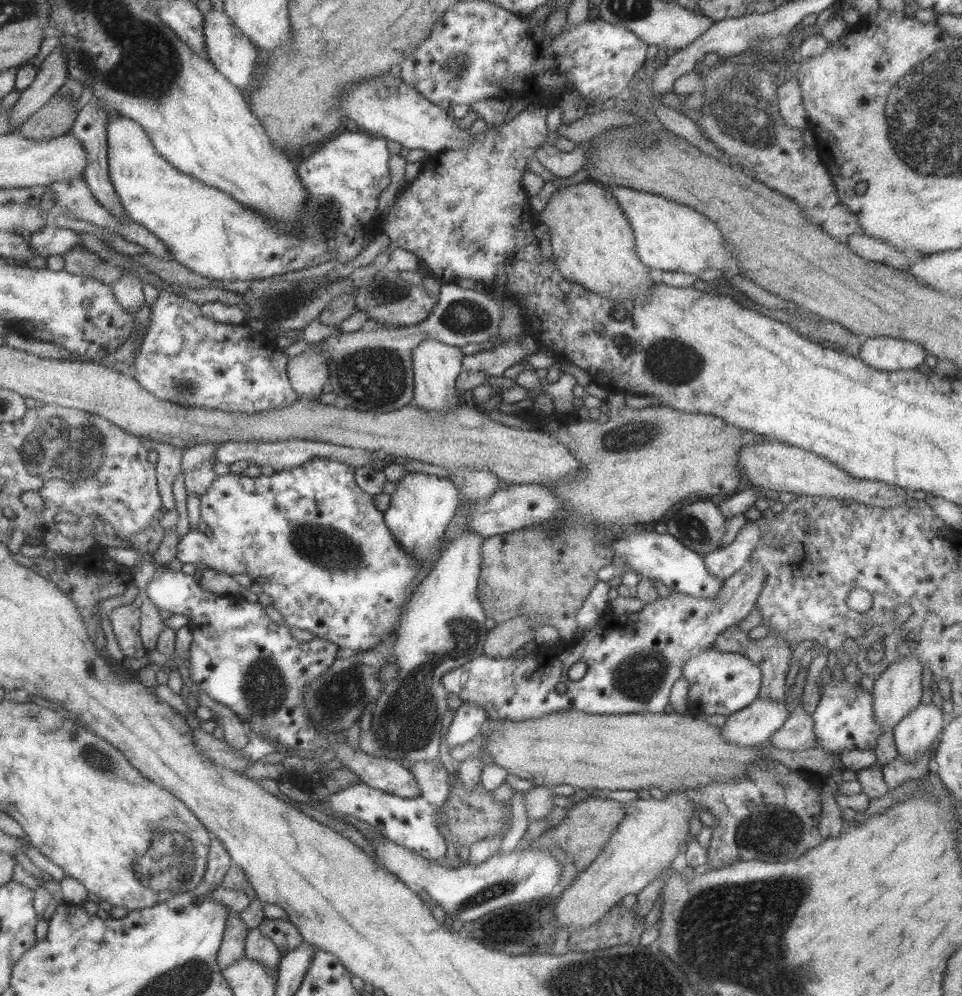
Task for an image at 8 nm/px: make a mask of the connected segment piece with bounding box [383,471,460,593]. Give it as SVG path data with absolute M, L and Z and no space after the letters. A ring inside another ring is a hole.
M407 471L395 484L397 488L390 495L390 506L383 512L383 517L389 533L399 542L398 546L418 561L420 570L409 585L412 593L419 582L432 572L441 555L441 539L459 510L460 495L450 479L422 472Z

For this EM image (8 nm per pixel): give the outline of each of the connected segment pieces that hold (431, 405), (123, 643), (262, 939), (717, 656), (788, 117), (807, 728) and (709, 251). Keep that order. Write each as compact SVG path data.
M427 338L421 340L413 350L411 350L413 398L412 404L421 410L435 410L435 412L447 412L462 406L461 394L455 391L455 380L461 370L461 360L464 354L457 347L447 346L447 344Z
M131 602L125 605L112 607L106 615L109 624L113 629L113 635L119 648L123 650L123 657L141 658L148 654L148 650L143 647L138 631L140 628L140 610Z
M249 928L245 934L243 944L244 956L249 960L257 960L258 964L278 972L278 965L282 958L275 944L267 937L261 935L257 928Z
M713 643L701 649L699 654L683 661L681 674L689 682L687 700L701 714L727 716L749 706L757 698L761 686L761 669L739 653L717 651Z
M795 72L792 77L777 87L777 98L779 104L779 114L783 118L783 124L789 128L807 128L807 117L803 108L801 92L798 88L798 81Z
M800 705L791 709L787 720L771 734L771 746L792 752L817 748L819 743L813 735L813 718Z
M615 185L610 190L633 229L635 253L643 265L662 271L693 274L697 278L707 268L721 270L726 278L737 273L735 259L725 246L721 231L709 217L650 192Z

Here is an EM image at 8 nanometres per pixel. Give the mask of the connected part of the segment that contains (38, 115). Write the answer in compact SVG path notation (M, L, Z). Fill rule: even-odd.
M58 95L55 97L51 97L38 111L30 114L21 126L18 128L18 132L21 136L27 139L33 139L48 142L51 138L55 138L56 136L61 136L69 132L72 122L76 117L75 107L69 103L71 97L67 97L67 99L63 99L63 95Z

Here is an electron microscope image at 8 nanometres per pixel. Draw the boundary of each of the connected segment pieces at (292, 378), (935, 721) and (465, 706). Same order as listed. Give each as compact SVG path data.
M317 343L288 358L285 371L293 391L297 393L297 399L315 400L326 390L327 359L319 351Z
M920 702L893 727L894 754L914 764L919 756L932 751L946 720L937 706Z
M462 702L453 713L452 721L443 736L448 748L462 746L465 742L473 740L488 719L483 707L477 707L475 703Z

